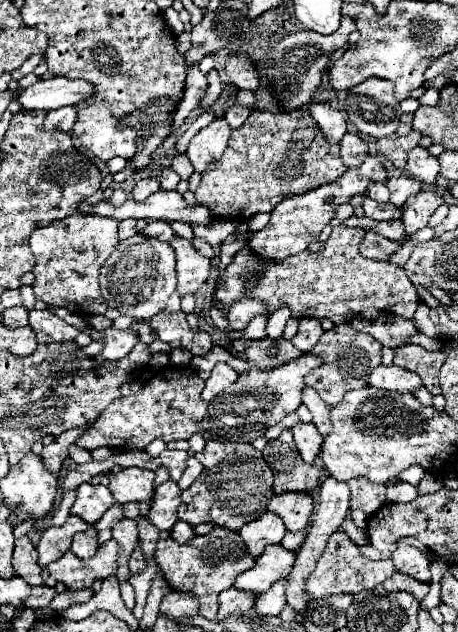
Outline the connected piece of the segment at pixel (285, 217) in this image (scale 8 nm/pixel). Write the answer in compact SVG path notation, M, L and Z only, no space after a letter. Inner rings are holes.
M371 154L365 158L365 162L361 166L349 168L341 178L337 178L329 184L323 184L307 194L293 196L293 198L287 198L285 202L279 202L279 206L275 206L275 210L271 212L269 224L263 230L253 234L253 238L251 238L251 248L255 250L253 254L257 254L263 260L283 262L287 256L293 256L297 252L305 252L311 242L317 242L321 230L335 218L335 214L337 214L335 208L339 204L349 202L353 196L365 196L369 182L383 182L385 184L389 178L391 178L391 174L385 168L385 158ZM289 236L291 236L291 252L275 252L273 248L281 248L281 242L289 240Z

